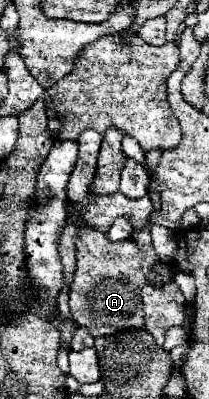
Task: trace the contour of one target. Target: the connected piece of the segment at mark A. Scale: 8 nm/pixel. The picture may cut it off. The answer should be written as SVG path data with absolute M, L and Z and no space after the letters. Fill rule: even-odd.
M83 226L77 244L77 270L69 292L69 308L77 326L85 326L93 338L117 334L119 330L139 330L145 326L141 312L141 289L149 284L141 264L143 252L129 240L111 244L107 234Z

